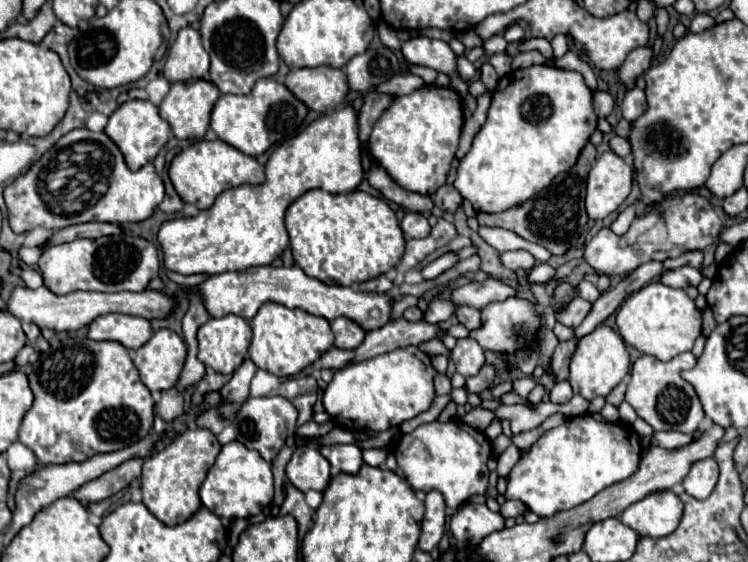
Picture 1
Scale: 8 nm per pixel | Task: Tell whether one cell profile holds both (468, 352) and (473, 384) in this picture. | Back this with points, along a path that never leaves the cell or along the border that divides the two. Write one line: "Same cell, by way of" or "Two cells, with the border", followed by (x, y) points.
Two cells, with the border (465, 379), (468, 379), (470, 376), (475, 376), (482, 369), (482, 366), (484, 366), (484, 364), (486, 363)

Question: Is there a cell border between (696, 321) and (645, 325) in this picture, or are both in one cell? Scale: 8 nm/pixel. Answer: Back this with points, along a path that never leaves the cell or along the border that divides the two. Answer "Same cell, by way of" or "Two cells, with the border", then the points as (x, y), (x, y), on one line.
Same cell, by way of (657, 321)

